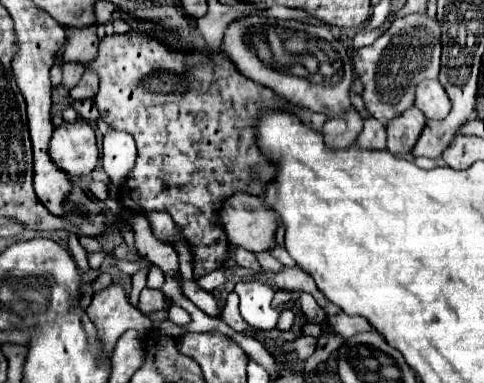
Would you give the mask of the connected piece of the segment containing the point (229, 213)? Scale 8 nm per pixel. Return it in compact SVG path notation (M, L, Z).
M235 193L219 211L229 243L247 251L271 251L279 227L277 213L263 203L261 197Z

